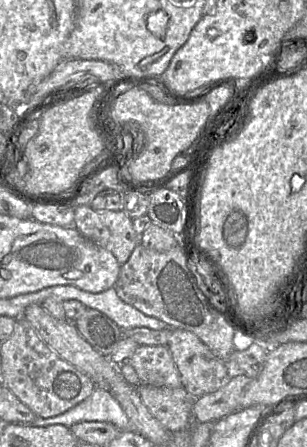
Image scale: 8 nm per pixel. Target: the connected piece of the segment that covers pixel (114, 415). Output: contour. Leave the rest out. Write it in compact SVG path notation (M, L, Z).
M97 386L89 397L87 397L85 400L81 401L71 409L67 410L66 412L55 417L37 417L31 424L25 425L45 427L49 425L59 424L70 428L76 423L88 421L108 422L115 425L120 431L133 431L126 413L124 412L123 408L116 400L116 398L113 396L113 394L107 388Z

